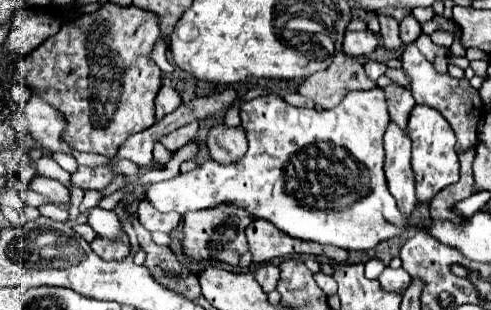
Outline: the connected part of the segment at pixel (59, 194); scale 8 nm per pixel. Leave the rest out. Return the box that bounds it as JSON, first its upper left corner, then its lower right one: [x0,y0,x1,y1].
[29,176,71,204]

